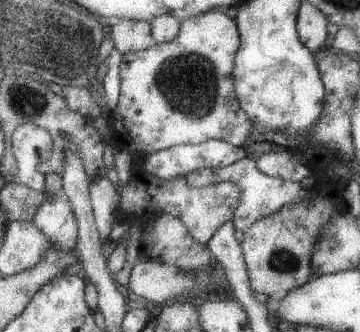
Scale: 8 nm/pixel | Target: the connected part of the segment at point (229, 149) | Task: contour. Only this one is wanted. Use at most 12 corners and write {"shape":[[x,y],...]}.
{"shape":[[210,139],[151,154],[147,170],[165,180],[224,168],[243,146]]}

